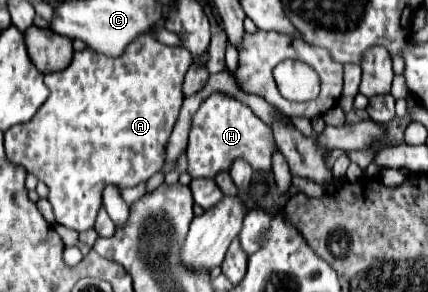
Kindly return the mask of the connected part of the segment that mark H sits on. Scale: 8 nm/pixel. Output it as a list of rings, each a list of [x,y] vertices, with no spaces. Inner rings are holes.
[[[211,94],[203,106],[193,116],[193,126],[189,132],[189,174],[193,178],[215,178],[217,172],[229,170],[235,158],[247,160],[255,174],[267,176],[271,172],[271,154],[275,150],[273,132],[267,124],[263,124],[249,106],[231,96]]]

